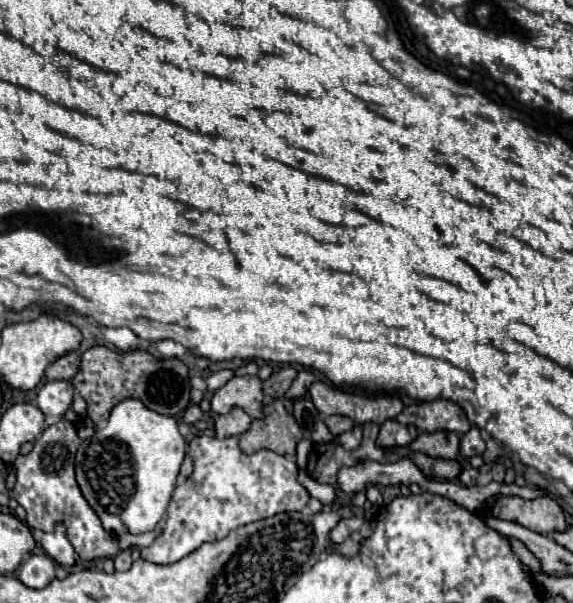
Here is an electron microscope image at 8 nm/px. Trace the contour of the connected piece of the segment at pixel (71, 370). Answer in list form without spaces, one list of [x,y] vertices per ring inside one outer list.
[[[70,352],[58,358],[54,364],[50,364],[50,368],[46,370],[46,380],[72,380],[78,368],[80,368],[80,354]]]

